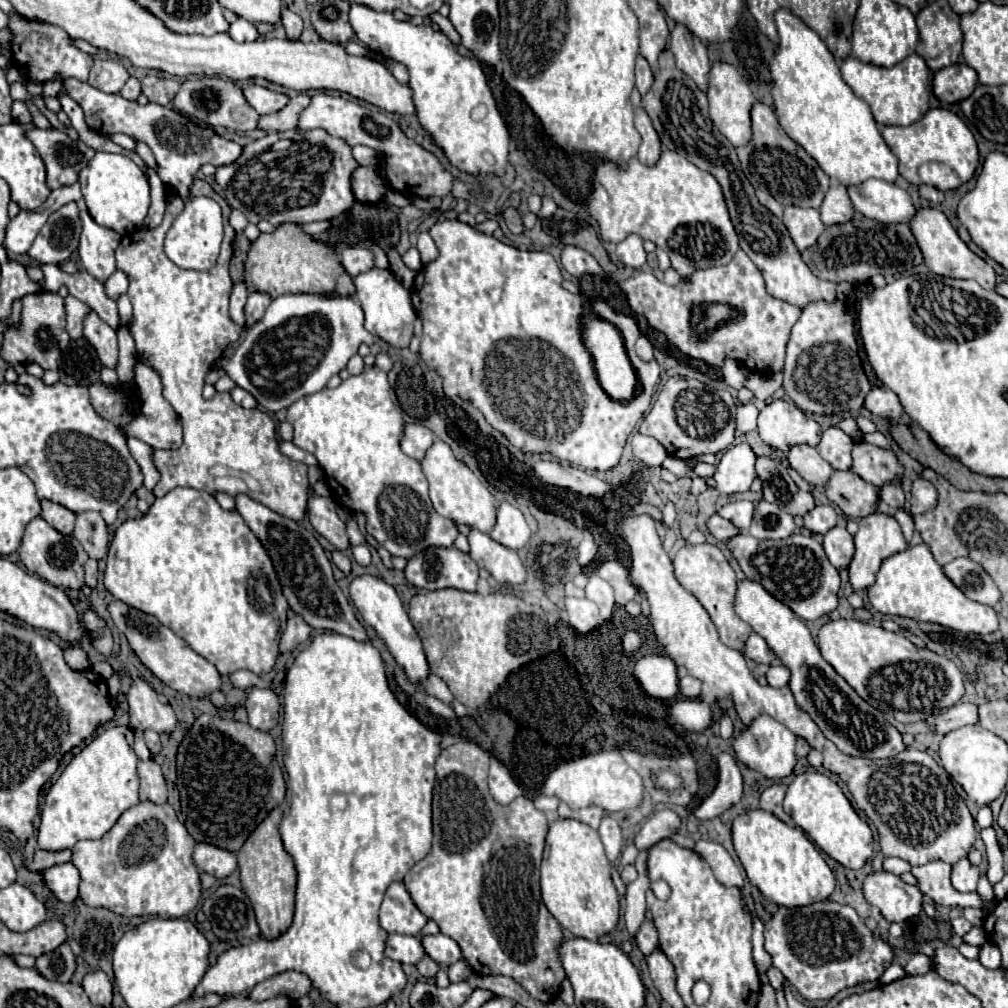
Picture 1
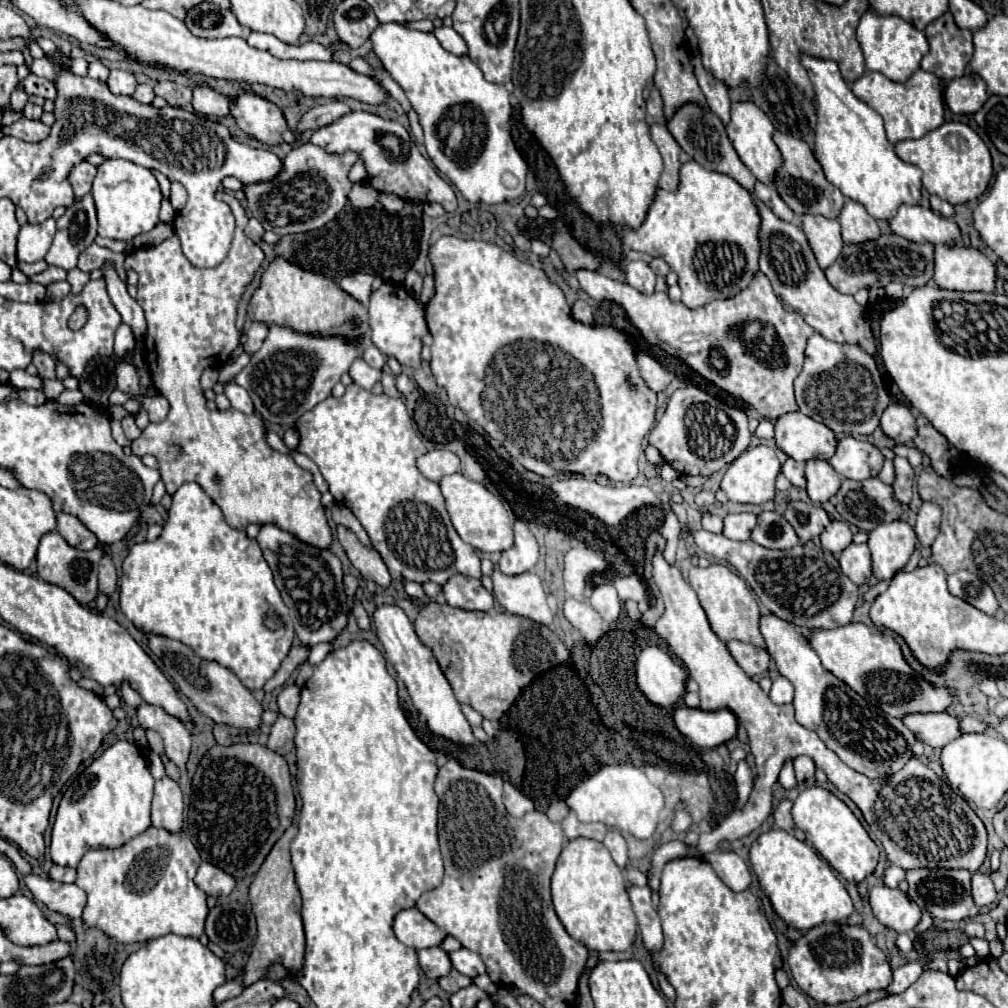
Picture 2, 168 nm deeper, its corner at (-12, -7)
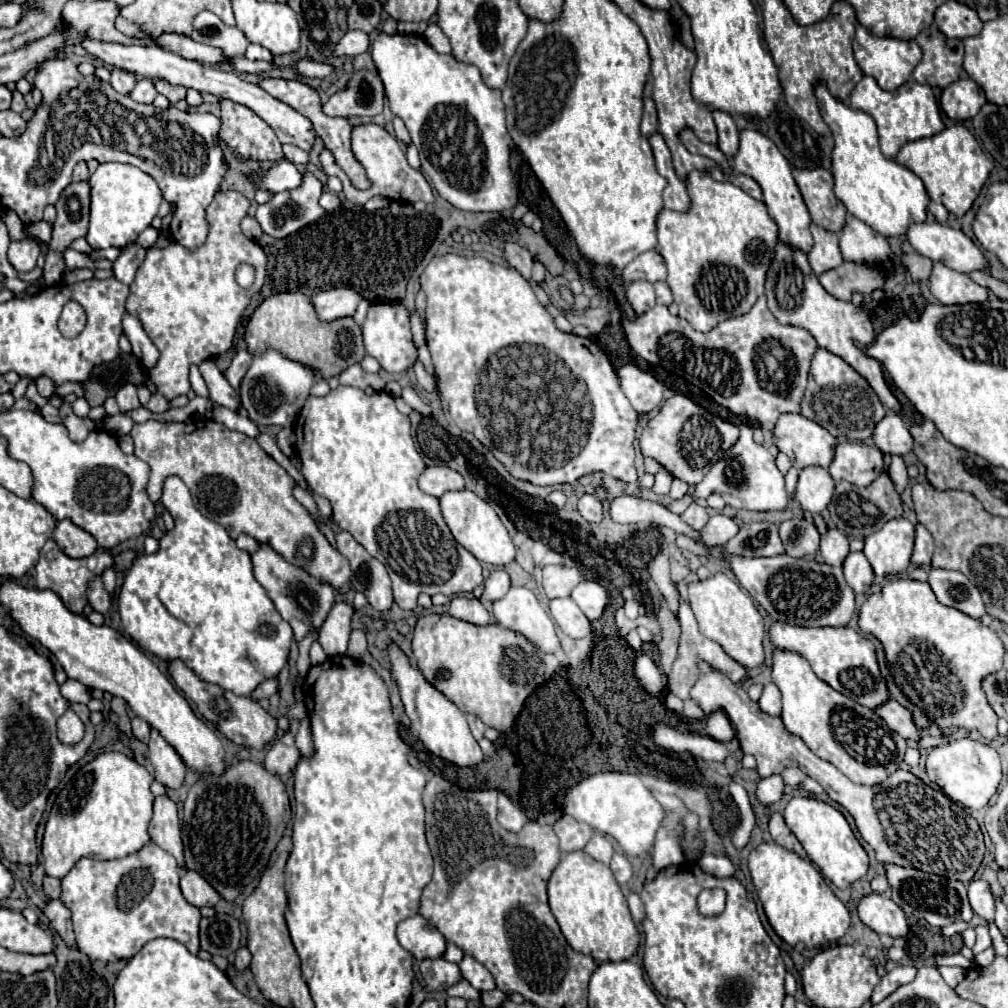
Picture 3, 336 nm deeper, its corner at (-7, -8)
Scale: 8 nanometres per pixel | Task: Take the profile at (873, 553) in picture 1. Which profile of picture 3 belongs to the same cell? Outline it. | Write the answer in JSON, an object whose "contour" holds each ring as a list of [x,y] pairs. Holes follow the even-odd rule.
{"contour":[[[895,518],[865,538],[863,554],[877,576],[901,574],[911,564],[913,538],[915,526],[905,518]]]}

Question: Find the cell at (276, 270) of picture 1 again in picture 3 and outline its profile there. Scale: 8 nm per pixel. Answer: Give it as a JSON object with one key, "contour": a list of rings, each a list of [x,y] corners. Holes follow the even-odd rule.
{"contour":[[[281,292],[265,298],[257,310],[251,314],[245,328],[245,342],[251,354],[261,354],[265,348],[277,348],[291,360],[301,360],[317,370],[319,378],[331,378],[341,374],[347,366],[357,364],[365,356],[365,346],[361,338],[361,326],[351,318],[337,318],[333,322],[323,322],[309,296],[303,292]]]}

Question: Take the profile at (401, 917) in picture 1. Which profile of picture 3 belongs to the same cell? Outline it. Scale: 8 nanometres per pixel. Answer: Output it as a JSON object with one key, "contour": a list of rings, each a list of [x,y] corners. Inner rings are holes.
{"contour":[[[419,914],[397,924],[397,940],[417,960],[443,956],[447,946],[447,940]]]}

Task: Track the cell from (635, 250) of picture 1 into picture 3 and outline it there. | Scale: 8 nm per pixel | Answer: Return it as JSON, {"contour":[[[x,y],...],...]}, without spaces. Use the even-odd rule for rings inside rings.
{"contour":[[[635,280],[627,286],[627,300],[631,302],[637,314],[653,308],[655,304],[655,288],[647,280]]]}

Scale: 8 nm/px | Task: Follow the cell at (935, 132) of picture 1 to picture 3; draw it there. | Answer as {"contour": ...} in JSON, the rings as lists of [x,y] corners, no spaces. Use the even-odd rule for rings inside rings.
{"contour":[[[953,124],[935,136],[907,142],[897,152],[895,162],[915,172],[923,180],[929,198],[943,204],[955,216],[963,216],[973,206],[993,170],[993,162],[983,154],[979,142],[963,124]]]}

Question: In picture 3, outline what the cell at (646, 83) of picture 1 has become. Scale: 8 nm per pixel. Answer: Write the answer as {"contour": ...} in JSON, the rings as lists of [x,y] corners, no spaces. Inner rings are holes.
{"contour":[[[651,98],[643,100],[643,122],[641,122],[641,134],[651,136],[657,130],[657,110]]]}

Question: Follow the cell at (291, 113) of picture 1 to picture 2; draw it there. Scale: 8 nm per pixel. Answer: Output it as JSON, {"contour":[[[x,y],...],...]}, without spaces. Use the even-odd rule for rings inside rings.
{"contour":[[[332,101],[326,105],[318,105],[314,109],[310,109],[302,121],[300,121],[300,131],[308,131],[308,129],[322,129],[330,123],[334,123],[336,119],[340,119],[342,115],[350,113],[350,107],[344,101]]]}

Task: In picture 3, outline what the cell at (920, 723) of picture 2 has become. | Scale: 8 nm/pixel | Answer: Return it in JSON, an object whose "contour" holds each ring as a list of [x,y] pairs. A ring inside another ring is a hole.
{"contour":[[[889,700],[889,704],[883,704],[881,708],[875,708],[875,712],[889,724],[889,728],[893,732],[897,732],[903,738],[913,740],[913,742],[921,740],[919,728],[915,726],[915,720],[913,720],[913,712],[909,708],[901,706],[895,700]]]}

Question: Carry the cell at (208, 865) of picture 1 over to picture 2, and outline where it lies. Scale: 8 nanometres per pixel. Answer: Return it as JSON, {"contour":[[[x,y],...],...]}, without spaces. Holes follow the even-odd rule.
{"contour":[[[202,863],[198,867],[198,873],[194,877],[194,883],[206,893],[206,895],[212,895],[212,897],[226,897],[232,893],[234,885],[236,885],[236,879],[226,875],[222,869],[210,865],[210,863]]]}

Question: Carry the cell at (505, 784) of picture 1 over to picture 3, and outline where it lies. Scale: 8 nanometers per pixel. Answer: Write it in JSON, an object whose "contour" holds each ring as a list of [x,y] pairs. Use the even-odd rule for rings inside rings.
{"contour":[[[499,792],[499,816],[497,816],[497,820],[503,828],[509,828],[511,832],[519,832],[529,822],[525,812],[515,802],[511,802],[503,792]]]}

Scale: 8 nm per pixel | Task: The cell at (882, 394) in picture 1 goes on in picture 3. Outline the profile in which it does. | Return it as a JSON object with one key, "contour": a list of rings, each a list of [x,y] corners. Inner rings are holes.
{"contour":[[[889,412],[873,432],[873,442],[883,454],[891,456],[905,456],[913,448],[913,436],[909,432],[909,426],[901,420],[899,414]]]}

